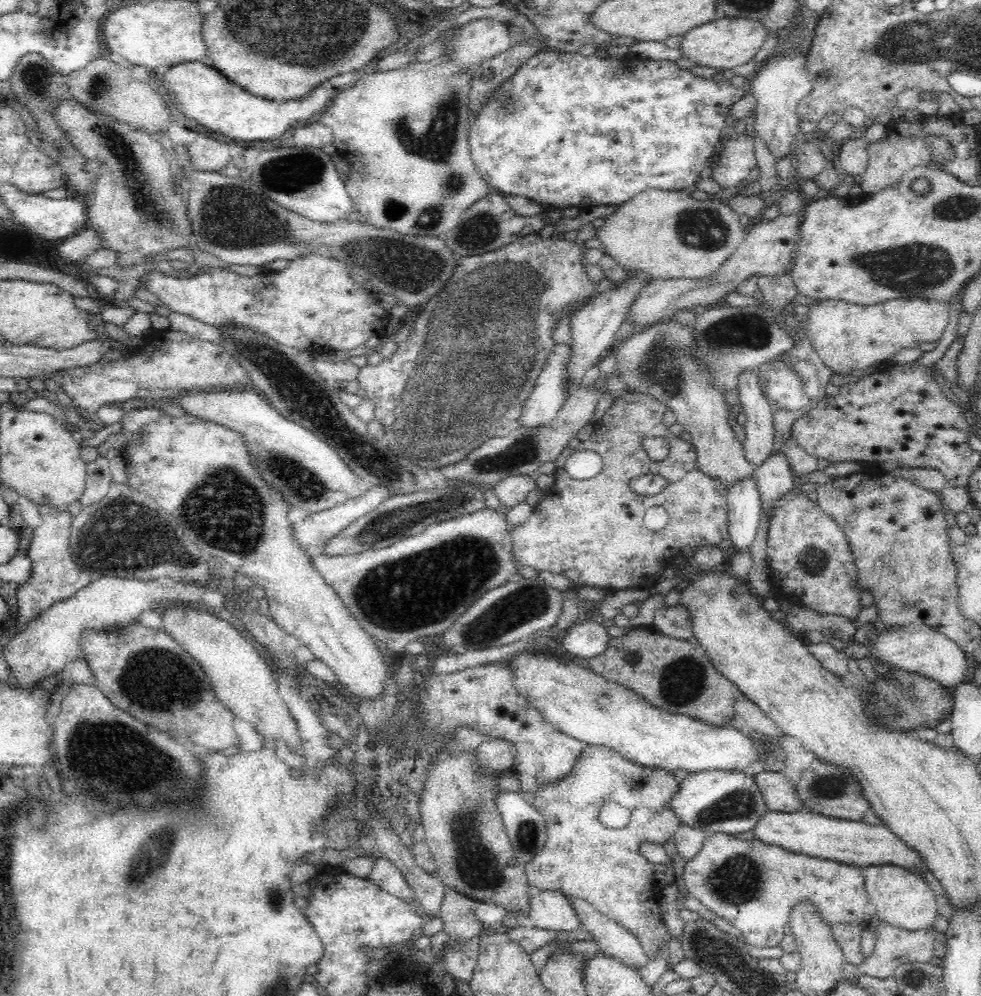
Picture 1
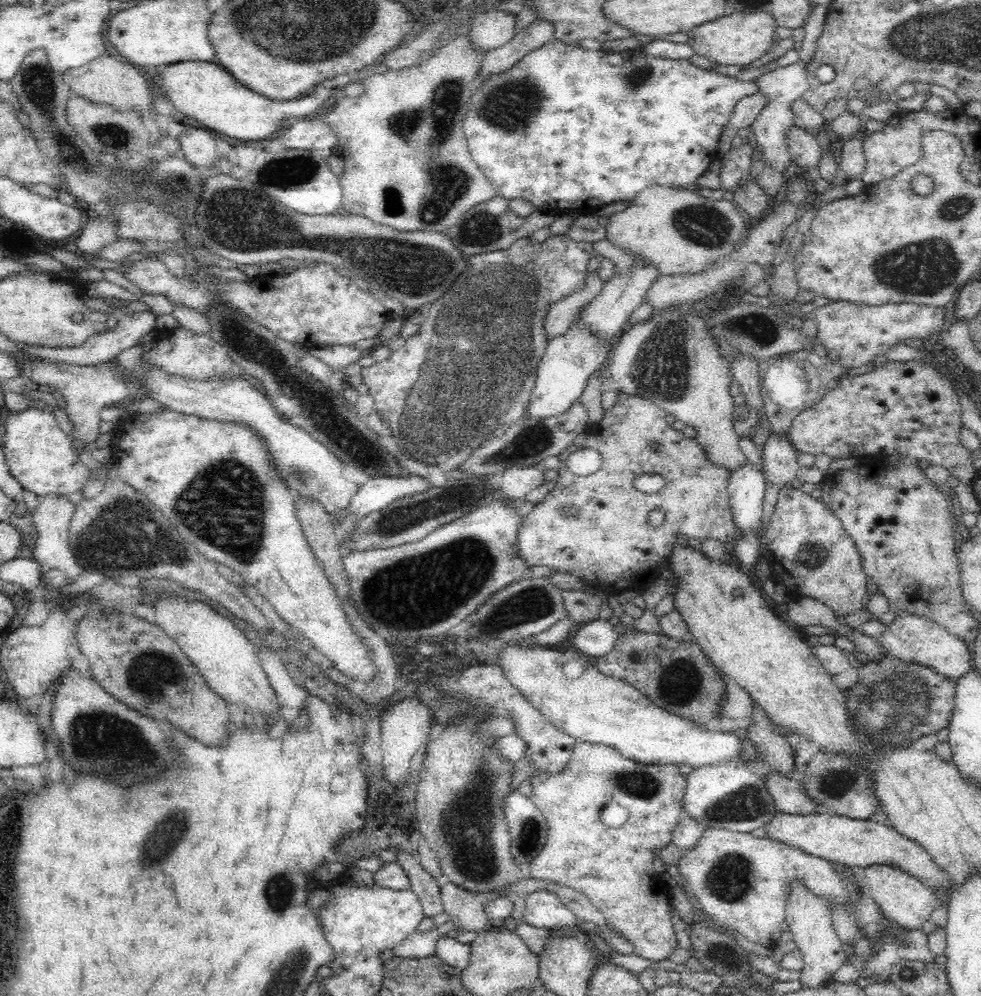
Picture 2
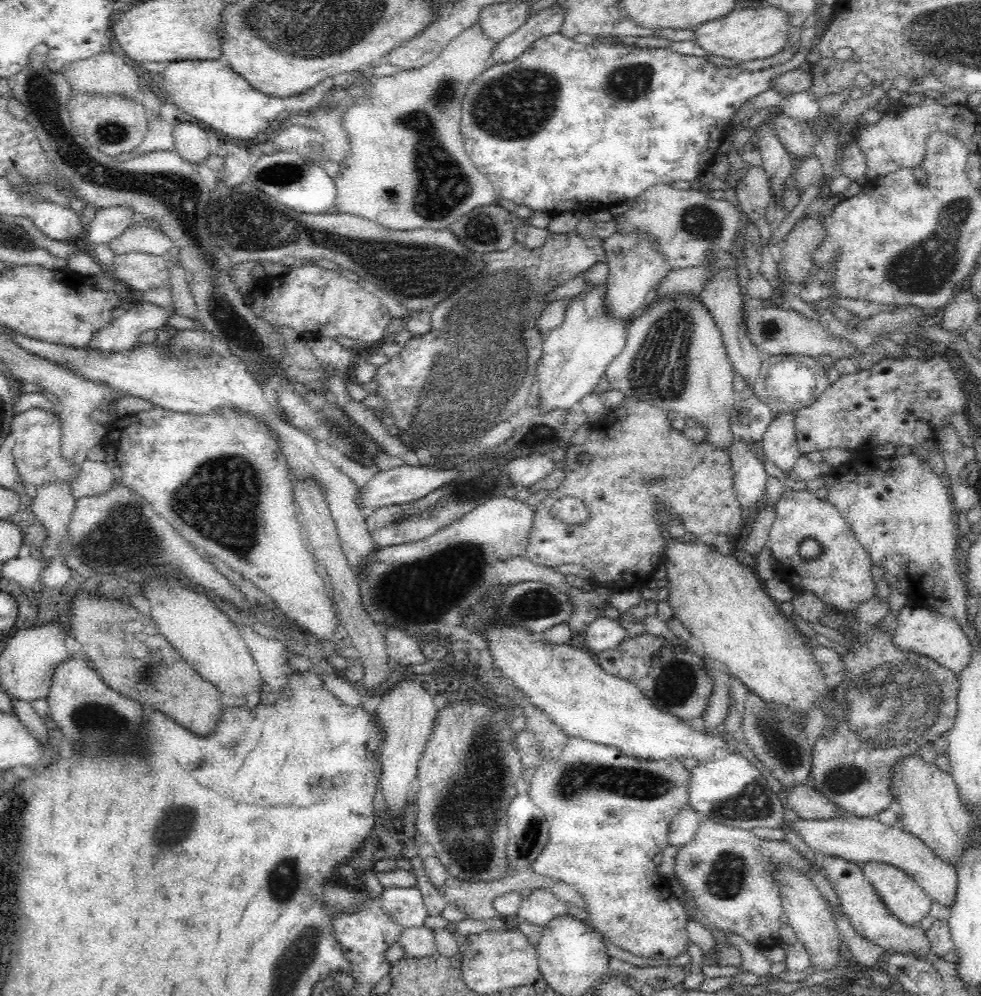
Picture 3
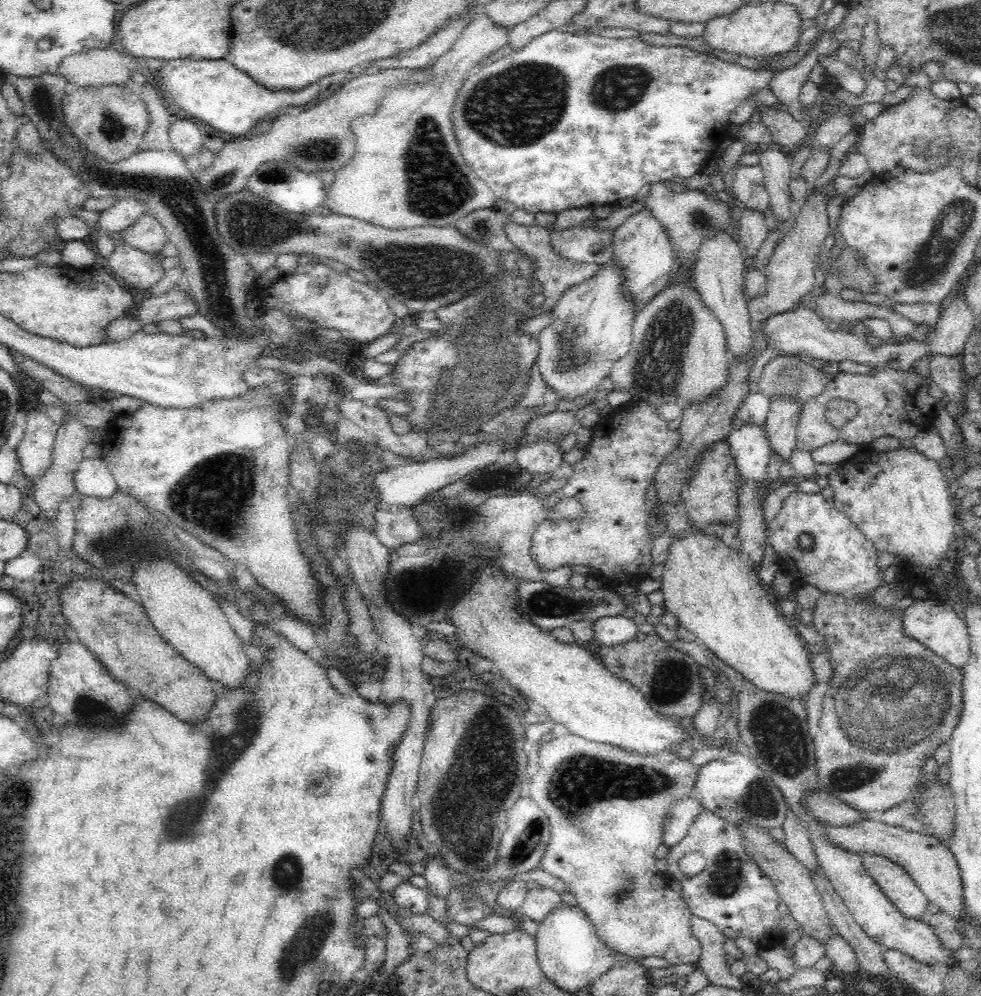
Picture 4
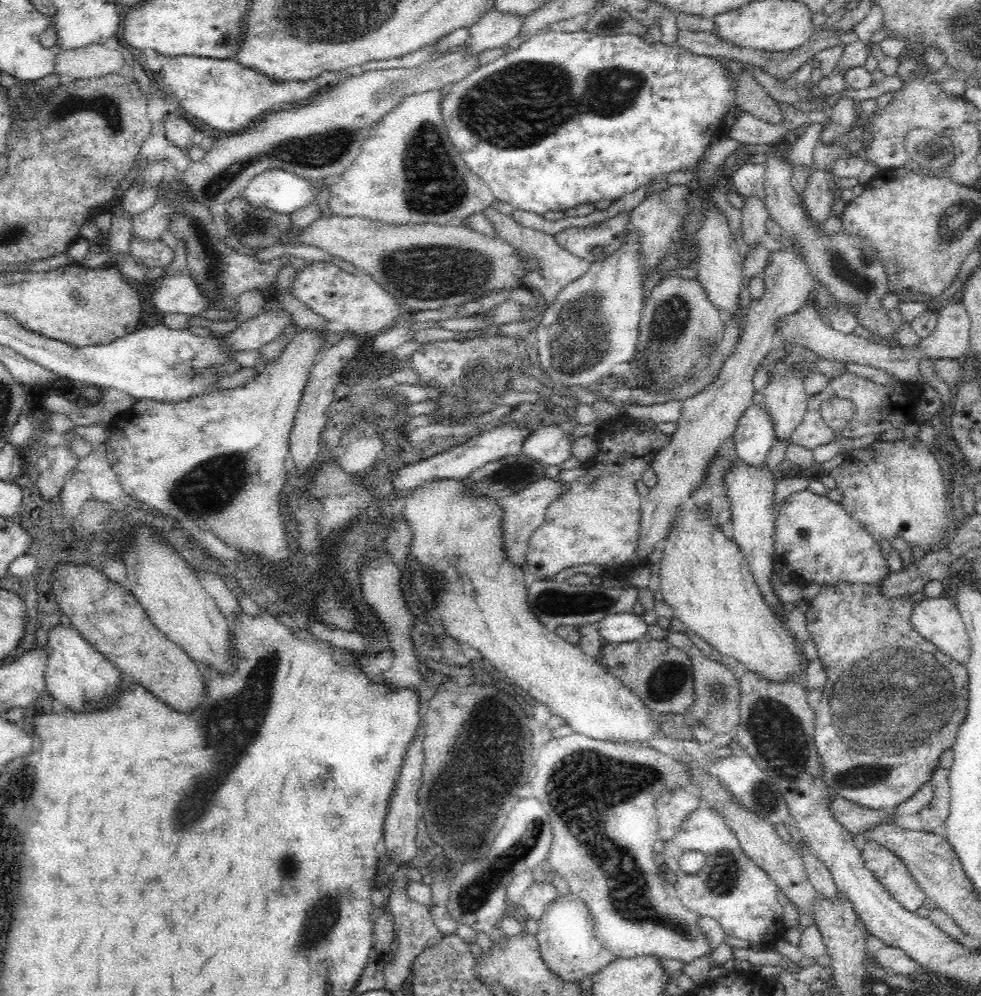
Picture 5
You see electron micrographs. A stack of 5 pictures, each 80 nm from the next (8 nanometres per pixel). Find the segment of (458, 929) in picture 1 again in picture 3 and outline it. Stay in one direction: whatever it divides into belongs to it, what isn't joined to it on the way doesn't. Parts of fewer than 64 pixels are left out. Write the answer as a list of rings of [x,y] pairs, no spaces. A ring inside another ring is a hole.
[[[532,870],[514,872],[512,875],[493,880],[492,882],[462,881],[449,876],[446,882],[444,882],[444,886],[442,886],[441,894],[444,900],[446,900],[446,905],[454,905],[462,909],[468,920],[486,921],[496,917],[496,909],[492,909],[492,902],[494,902],[494,899],[498,898],[498,896],[508,893],[519,893],[521,890],[526,889],[533,891],[537,888],[548,889],[560,900],[563,900],[567,906],[581,908],[583,911],[587,912],[587,904],[582,894],[574,887],[550,877],[543,877]]]

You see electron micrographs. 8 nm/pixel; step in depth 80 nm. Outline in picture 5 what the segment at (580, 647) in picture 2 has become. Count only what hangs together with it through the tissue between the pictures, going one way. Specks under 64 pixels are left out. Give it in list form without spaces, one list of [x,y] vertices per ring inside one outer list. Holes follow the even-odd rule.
[[[633,612],[610,613],[595,624],[603,644],[641,640],[646,637],[648,626]]]

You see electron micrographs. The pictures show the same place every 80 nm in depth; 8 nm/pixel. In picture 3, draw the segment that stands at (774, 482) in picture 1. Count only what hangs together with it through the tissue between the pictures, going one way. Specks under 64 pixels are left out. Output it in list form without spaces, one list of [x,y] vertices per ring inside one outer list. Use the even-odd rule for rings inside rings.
[[[791,413],[773,417],[763,434],[763,455],[772,460],[786,476],[790,474],[796,461],[802,455],[797,446],[794,418],[795,415]]]

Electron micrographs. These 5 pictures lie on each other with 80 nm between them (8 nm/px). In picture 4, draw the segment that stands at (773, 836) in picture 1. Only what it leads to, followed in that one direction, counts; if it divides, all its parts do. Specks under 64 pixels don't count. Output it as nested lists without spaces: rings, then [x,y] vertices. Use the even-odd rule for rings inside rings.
[[[866,818],[854,822],[851,826],[834,826],[830,824],[821,824],[825,826],[825,838],[828,843],[836,845],[837,848],[848,852],[849,854],[856,854],[861,858],[864,856],[880,856],[881,858],[888,858],[890,862],[894,862],[897,866],[904,868],[918,888],[926,895],[929,902],[937,904],[942,913],[949,914],[958,919],[960,914],[964,914],[964,901],[962,901],[962,881],[960,880],[960,870],[957,866],[957,861],[944,843],[940,843],[938,839],[933,836],[927,836],[921,832],[906,831],[900,827],[887,826],[881,821],[872,822]]]

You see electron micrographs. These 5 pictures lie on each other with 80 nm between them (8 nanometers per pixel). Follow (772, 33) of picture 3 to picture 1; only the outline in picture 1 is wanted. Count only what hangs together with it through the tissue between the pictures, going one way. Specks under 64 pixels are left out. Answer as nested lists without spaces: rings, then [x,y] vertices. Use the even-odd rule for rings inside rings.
[[[719,18],[695,26],[682,35],[679,50],[681,57],[694,62],[695,69],[711,66],[725,70],[733,70],[736,66],[746,64],[764,44],[770,32],[762,25],[762,21],[750,19]]]

